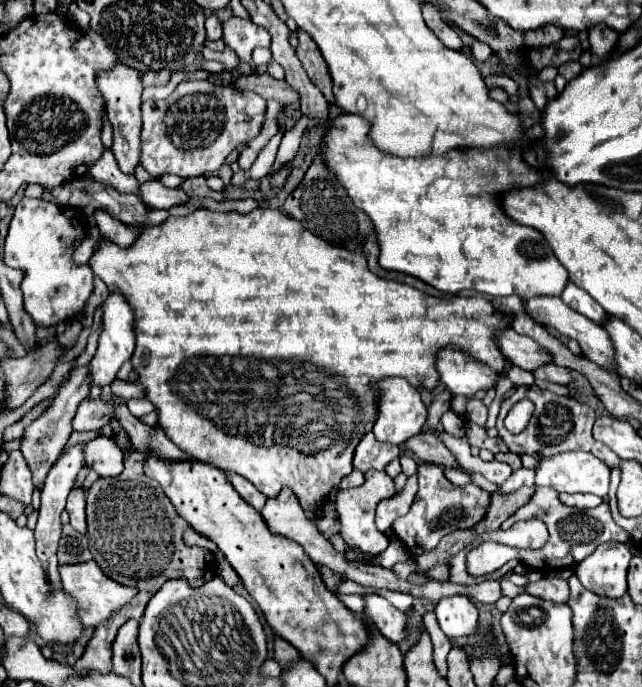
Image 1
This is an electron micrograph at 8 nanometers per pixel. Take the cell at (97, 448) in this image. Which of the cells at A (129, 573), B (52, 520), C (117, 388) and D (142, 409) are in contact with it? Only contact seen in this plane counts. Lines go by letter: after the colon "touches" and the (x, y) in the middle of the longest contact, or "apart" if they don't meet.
A: touches (120, 472)
B: touches (84, 454)
C: apart
D: apart

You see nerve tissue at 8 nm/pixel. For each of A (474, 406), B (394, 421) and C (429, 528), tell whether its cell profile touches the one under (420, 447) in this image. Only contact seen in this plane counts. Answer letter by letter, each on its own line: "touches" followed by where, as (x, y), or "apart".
A: apart
B: touches (411, 437)
C: touches (430, 462)

